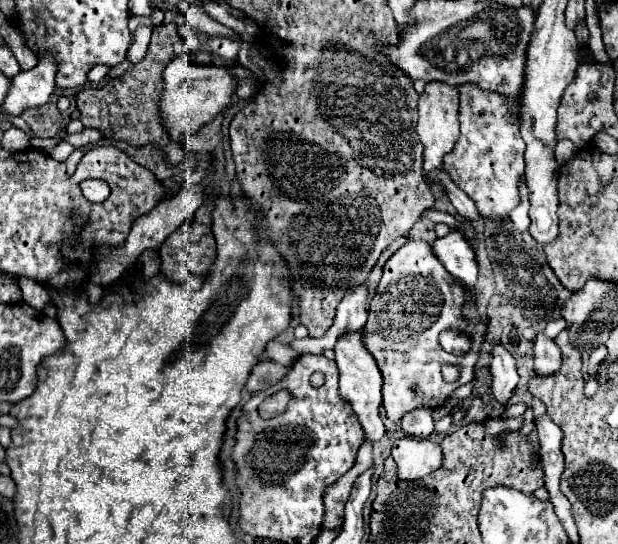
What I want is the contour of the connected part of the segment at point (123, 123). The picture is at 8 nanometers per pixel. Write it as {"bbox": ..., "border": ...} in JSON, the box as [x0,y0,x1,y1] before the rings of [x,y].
{"bbox":[76,24,184,148],"border":[[[160,24],[152,30],[154,30],[152,40],[144,60],[140,60],[138,64],[132,64],[120,78],[110,80],[100,90],[86,88],[78,92],[76,106],[80,110],[82,124],[86,128],[102,130],[106,138],[126,140],[132,146],[144,146],[148,142],[154,142],[162,148],[168,148],[172,140],[160,118],[160,100],[164,92],[162,72],[178,56],[178,52],[184,52],[184,46],[182,38],[178,36],[176,24]]]}

